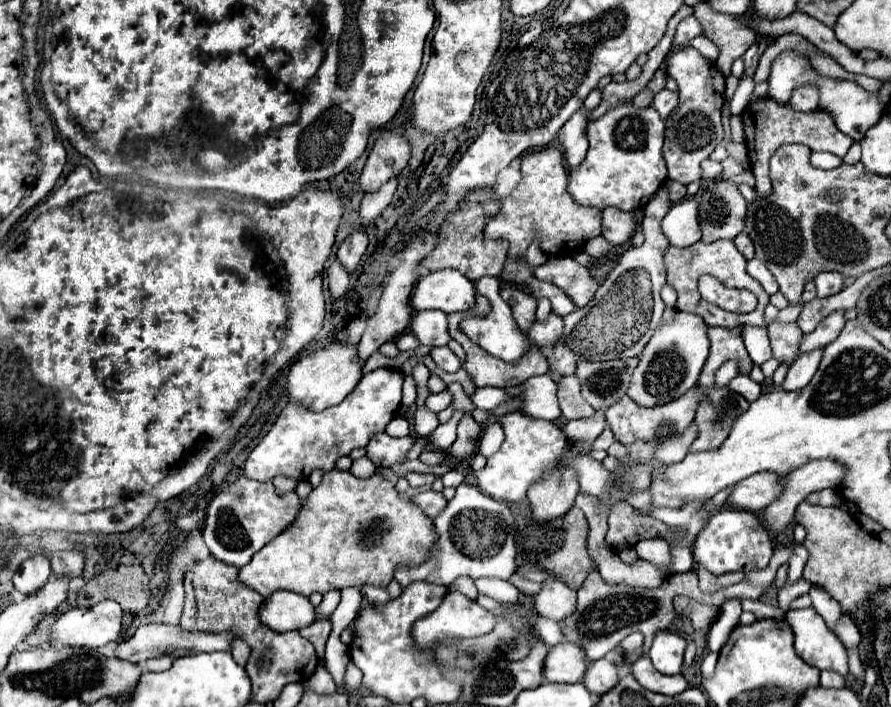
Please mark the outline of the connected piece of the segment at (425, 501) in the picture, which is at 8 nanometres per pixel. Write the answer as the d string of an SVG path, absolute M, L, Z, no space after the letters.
M434 490L416 494L412 498L412 502L418 502L418 506L424 510L424 514L430 514L430 518L436 518L446 508L446 504L448 504L444 494L442 492L434 492Z

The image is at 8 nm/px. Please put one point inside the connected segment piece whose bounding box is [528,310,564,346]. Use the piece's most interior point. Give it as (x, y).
(543, 333)

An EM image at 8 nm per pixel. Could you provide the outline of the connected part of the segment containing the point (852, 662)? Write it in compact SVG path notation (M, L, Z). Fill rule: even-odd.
M851 648L847 649L848 654L848 664L849 664L849 671L851 674L856 678L857 682L863 686L864 685L864 676L865 672L863 669L862 662L859 657L858 648Z

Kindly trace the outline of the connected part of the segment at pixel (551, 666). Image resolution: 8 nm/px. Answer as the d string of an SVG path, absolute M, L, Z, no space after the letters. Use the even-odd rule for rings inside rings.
M560 642L548 650L544 680L548 682L582 682L588 668L584 650L576 642Z

